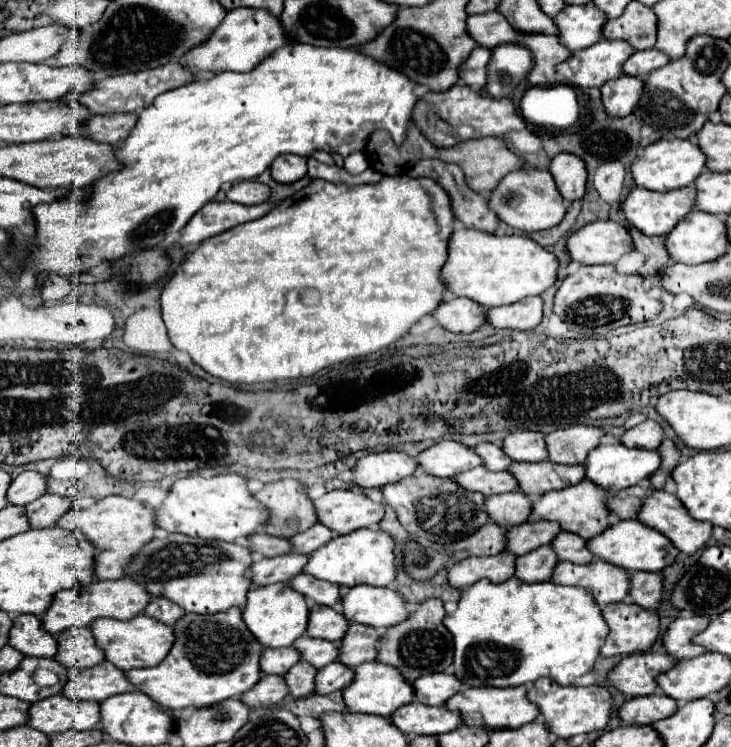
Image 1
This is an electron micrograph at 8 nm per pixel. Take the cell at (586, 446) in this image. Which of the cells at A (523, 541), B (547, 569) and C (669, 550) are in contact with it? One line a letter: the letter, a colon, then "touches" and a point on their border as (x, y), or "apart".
A: apart
B: apart
C: apart

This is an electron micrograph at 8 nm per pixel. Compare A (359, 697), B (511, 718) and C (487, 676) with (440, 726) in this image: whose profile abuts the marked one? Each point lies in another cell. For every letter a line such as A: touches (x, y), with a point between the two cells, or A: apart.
A: touches (401, 706)
B: touches (455, 710)
C: apart

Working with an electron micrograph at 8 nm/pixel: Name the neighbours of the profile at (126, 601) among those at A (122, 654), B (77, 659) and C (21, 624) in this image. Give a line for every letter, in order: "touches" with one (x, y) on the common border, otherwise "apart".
A: touches (116, 618)
B: touches (73, 626)
C: touches (45, 628)

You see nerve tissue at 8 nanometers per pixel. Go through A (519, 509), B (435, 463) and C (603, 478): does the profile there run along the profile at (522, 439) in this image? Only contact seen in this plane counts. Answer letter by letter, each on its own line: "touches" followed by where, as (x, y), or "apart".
A: apart
B: apart
C: apart

